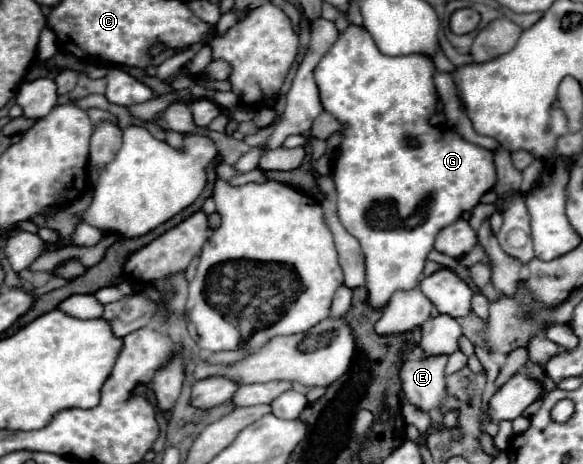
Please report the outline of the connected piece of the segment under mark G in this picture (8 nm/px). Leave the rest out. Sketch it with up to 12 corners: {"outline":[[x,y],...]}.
{"outline":[[348,23],[314,69],[372,307],[496,185],[434,61]]}

